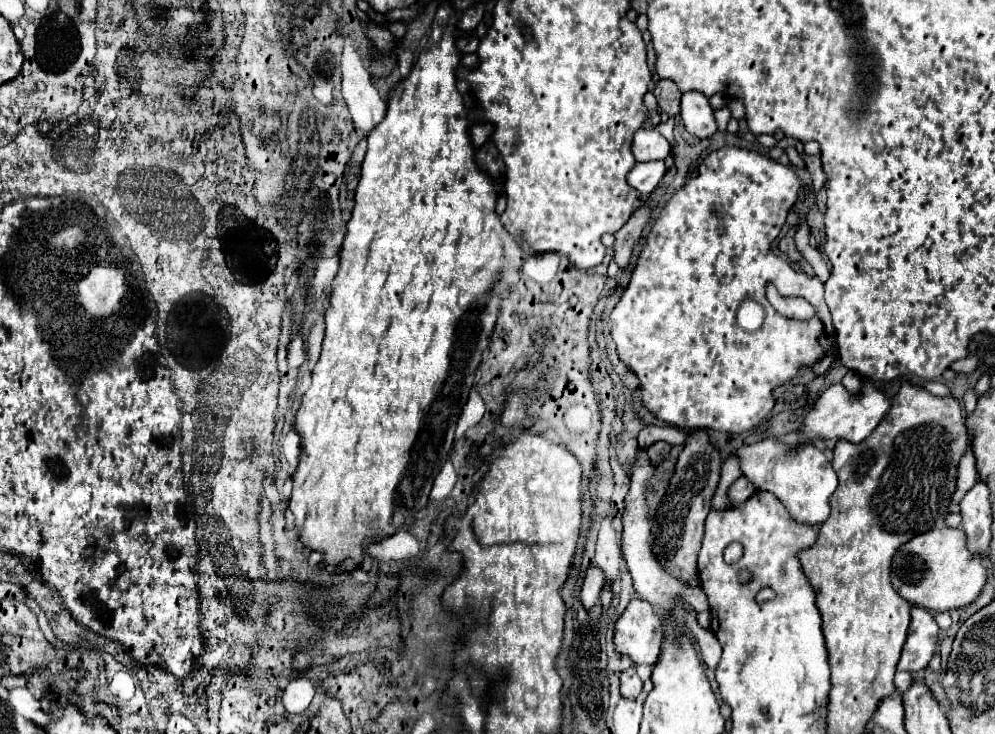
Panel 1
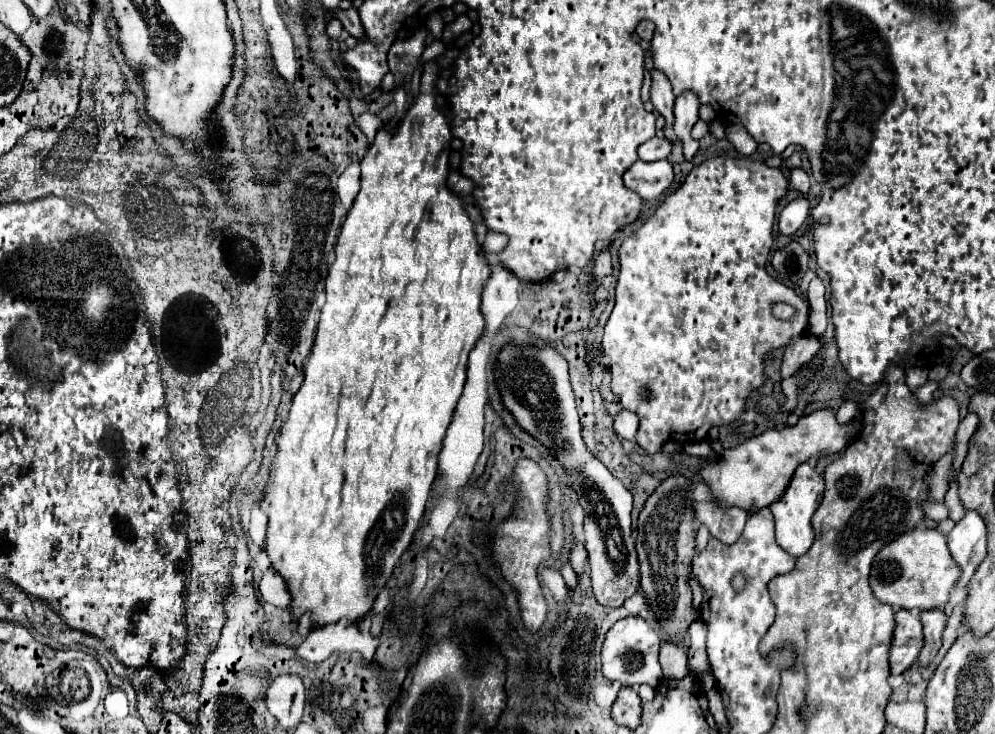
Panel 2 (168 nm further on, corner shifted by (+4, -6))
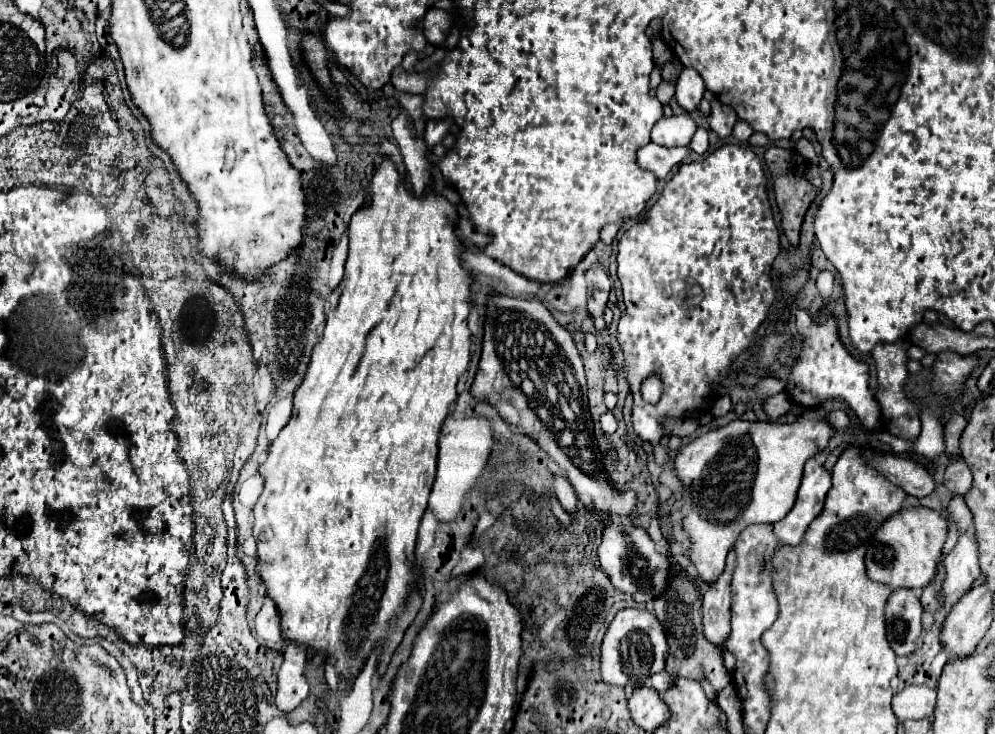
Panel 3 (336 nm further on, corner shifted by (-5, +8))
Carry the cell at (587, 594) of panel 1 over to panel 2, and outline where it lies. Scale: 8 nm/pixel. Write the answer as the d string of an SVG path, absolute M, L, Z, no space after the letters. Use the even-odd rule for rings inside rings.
M577 540L573 542L569 560L571 560L571 564L573 564L573 568L575 568L577 574L583 574L585 572L585 566L587 566L587 550L585 550L585 546L581 542L577 542Z

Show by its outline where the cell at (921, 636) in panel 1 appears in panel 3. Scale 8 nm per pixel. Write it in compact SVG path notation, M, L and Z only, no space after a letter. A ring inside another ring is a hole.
M894 590L886 606L886 632L892 650L898 656L910 656L922 634L924 608L912 590Z

